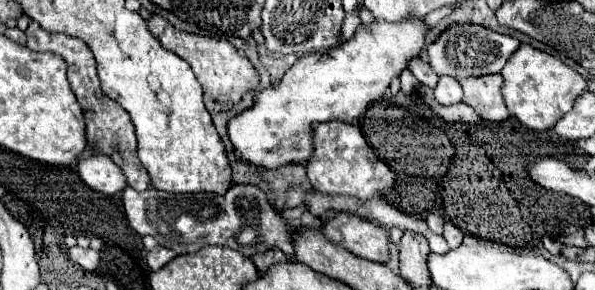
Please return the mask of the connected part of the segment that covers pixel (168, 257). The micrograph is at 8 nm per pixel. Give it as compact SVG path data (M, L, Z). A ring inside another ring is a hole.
M156 245L154 249L148 251L148 257L146 257L146 259L148 259L148 267L150 267L152 271L156 271L156 269L164 267L166 263L170 263L174 257L176 257L176 253L174 253L172 249L166 249L166 247Z

